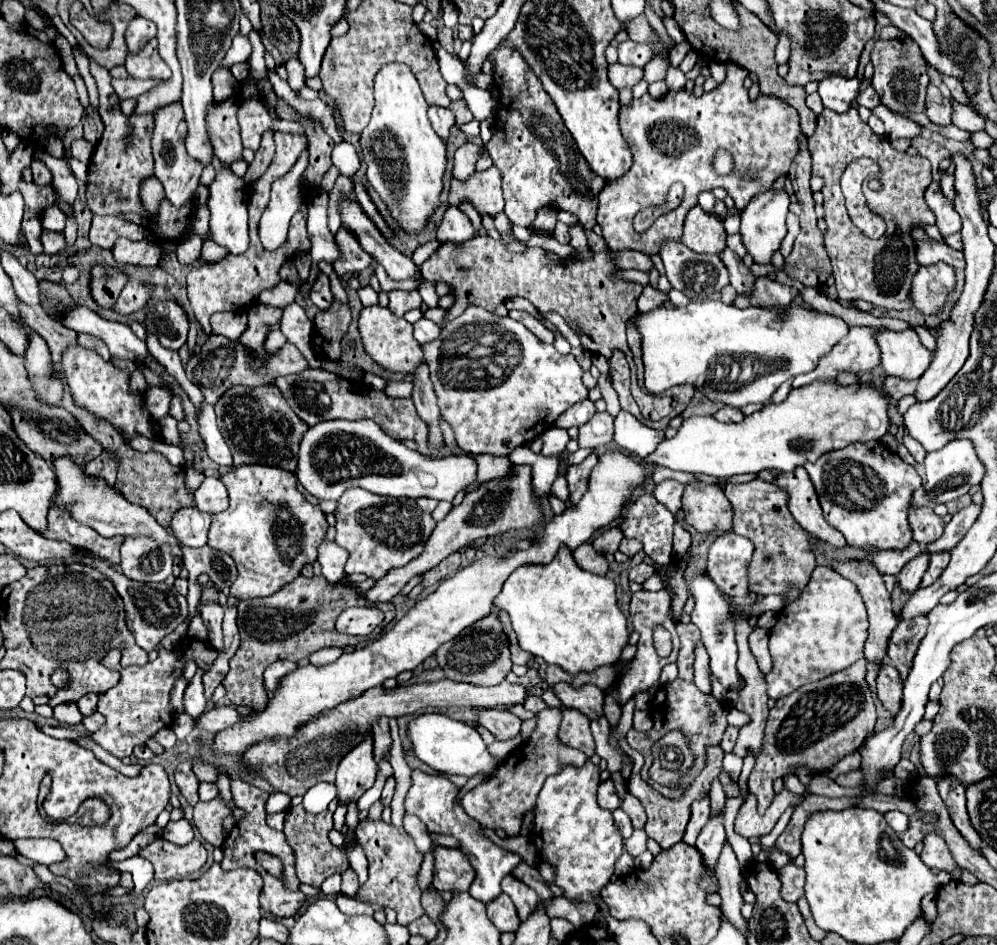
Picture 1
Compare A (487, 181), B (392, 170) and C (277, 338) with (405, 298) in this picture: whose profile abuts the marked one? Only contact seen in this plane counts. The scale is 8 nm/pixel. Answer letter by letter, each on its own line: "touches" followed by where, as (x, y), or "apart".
A: apart
B: apart
C: apart

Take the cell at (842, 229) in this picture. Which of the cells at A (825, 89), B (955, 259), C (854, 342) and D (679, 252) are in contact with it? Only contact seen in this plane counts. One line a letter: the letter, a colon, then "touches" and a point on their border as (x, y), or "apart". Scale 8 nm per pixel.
A: touches (837, 111)
B: touches (914, 254)
C: apart
D: apart

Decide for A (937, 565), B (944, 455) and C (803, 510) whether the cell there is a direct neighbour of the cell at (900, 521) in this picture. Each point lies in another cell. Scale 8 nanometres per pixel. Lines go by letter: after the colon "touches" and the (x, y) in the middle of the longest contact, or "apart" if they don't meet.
A: apart
B: touches (913, 491)
C: touches (820, 506)

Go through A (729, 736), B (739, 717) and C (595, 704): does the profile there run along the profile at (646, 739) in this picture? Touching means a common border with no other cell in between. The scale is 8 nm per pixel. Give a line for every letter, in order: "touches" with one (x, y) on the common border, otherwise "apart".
A: touches (722, 734)
B: touches (726, 717)
C: apart

